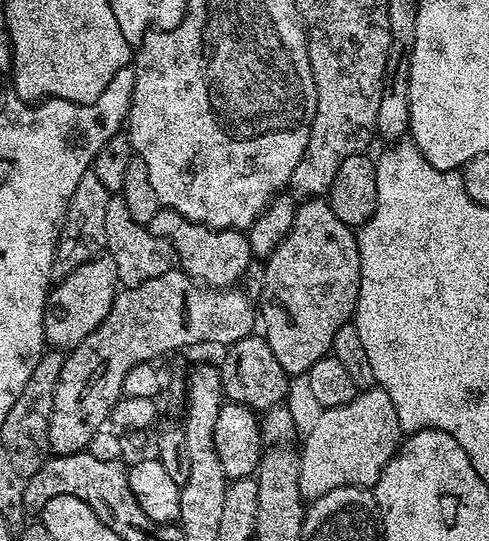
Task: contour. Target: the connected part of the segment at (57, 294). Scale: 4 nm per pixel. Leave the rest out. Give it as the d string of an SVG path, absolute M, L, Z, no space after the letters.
M107 252L87 260L87 264L79 264L79 268L50 289L49 297L45 300L43 332L46 343L62 352L74 350L80 342L87 340L91 332L95 332L95 328L99 328L99 324L103 324L115 304L118 289L115 260Z

